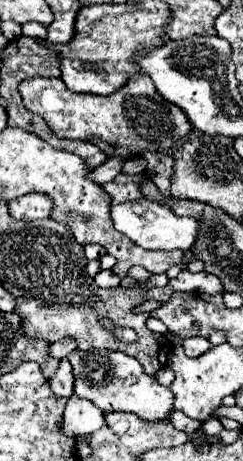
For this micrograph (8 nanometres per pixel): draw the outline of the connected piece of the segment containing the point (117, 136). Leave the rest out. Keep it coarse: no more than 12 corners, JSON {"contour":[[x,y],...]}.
{"contour":[[61,78],[19,84],[25,108],[59,138],[107,156],[171,152],[193,132],[153,80],[111,96]]}

